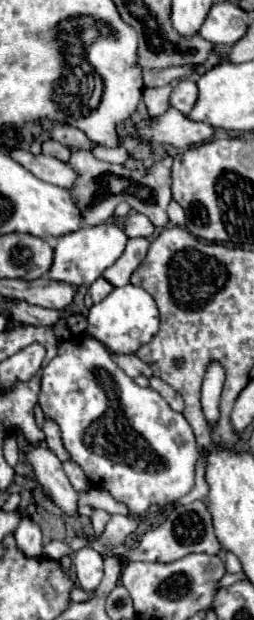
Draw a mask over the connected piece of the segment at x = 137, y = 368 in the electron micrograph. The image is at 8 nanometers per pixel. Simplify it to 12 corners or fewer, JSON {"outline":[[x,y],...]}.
{"outline":[[112,355],[128,377],[154,375],[136,355]]}

